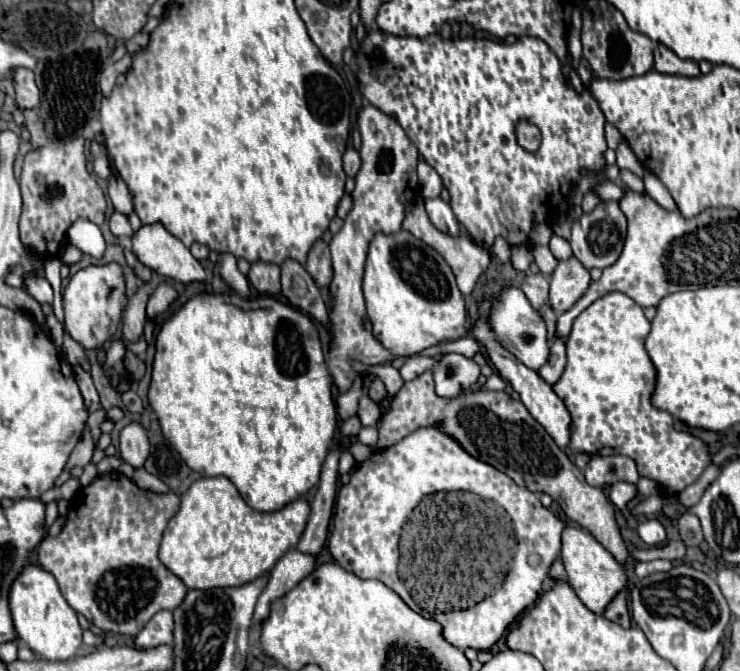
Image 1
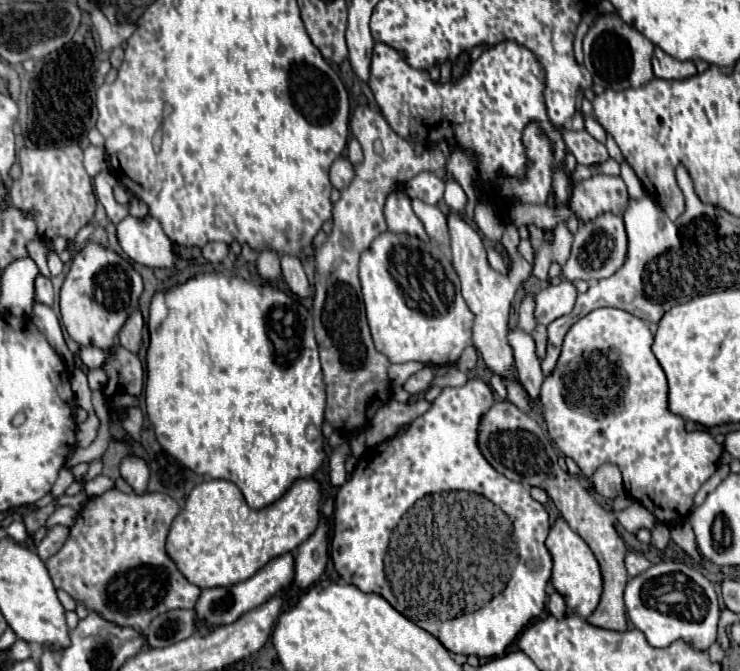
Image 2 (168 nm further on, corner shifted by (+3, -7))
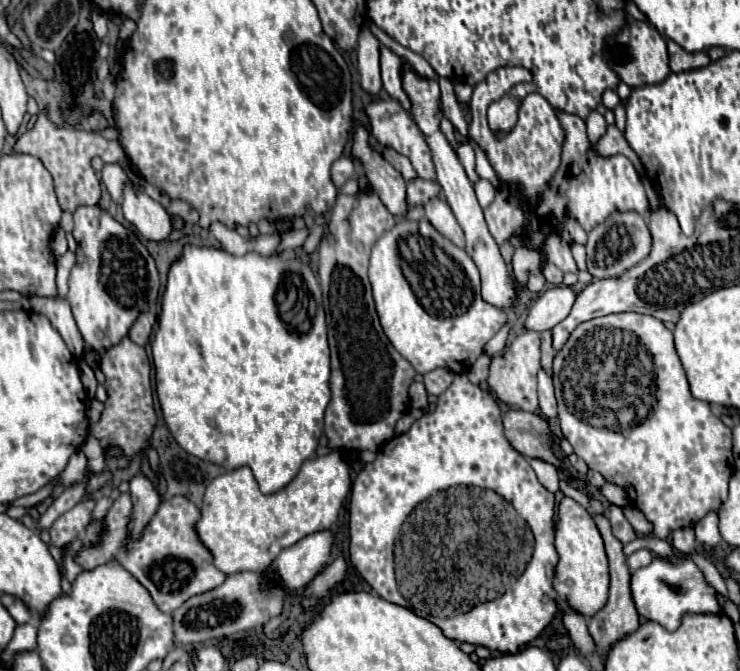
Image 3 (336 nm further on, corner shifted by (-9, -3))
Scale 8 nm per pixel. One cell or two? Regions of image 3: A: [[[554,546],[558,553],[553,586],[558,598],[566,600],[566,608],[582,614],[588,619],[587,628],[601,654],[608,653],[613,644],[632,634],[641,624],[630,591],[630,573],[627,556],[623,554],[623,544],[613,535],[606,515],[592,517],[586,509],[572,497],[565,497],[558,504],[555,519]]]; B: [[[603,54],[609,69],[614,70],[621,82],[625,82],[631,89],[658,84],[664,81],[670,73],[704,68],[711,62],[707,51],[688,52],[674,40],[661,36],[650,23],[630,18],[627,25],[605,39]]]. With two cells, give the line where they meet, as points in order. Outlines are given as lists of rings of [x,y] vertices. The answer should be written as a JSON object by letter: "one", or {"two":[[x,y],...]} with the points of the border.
{"A":{"two":[[593,517],[608,561],[608,594],[601,608],[587,618]]},"B":{"two":[[667,39],[666,50],[669,70],[671,72]]}}

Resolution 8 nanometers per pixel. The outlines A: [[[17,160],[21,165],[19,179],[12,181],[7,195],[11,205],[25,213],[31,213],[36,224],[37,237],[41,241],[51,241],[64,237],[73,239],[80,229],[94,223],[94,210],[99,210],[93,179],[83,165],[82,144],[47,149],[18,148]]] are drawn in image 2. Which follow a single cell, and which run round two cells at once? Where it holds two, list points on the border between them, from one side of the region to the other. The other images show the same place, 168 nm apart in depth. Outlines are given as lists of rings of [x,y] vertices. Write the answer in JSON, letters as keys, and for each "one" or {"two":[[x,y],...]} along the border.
{"A":"one"}

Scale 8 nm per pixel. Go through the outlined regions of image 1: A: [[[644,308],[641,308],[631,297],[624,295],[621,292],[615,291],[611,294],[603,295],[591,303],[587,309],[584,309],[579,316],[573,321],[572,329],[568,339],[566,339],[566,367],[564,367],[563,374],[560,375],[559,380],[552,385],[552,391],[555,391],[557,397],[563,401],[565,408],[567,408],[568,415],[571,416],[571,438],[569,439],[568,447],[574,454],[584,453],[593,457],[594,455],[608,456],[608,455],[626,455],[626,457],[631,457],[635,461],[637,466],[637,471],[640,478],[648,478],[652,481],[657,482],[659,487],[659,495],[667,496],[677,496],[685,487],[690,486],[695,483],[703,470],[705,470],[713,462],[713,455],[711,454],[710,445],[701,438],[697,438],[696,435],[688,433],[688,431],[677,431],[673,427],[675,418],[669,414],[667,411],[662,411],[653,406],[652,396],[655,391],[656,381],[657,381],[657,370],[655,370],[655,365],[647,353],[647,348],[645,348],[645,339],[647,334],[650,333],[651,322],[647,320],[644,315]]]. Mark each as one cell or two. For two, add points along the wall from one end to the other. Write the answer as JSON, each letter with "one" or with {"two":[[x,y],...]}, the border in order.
{"A":"one"}

